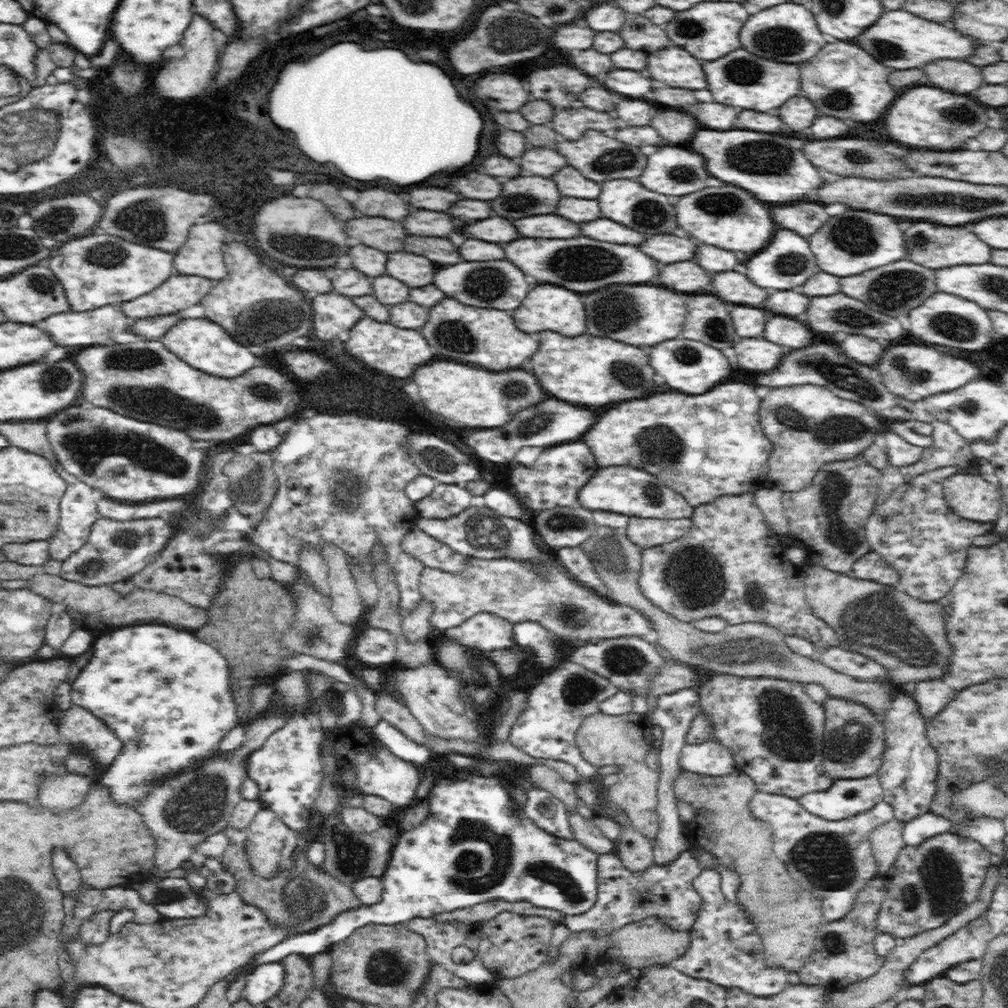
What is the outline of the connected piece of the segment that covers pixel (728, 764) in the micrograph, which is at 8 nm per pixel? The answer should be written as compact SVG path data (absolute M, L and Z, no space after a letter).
M714 741L688 743L680 752L680 766L686 771L707 777L735 773L735 762L727 748Z

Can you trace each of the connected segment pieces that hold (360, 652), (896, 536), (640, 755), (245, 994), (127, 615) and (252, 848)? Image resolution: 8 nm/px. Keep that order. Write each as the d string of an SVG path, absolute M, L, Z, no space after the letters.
M367 628L356 638L355 654L370 666L395 665L396 639L386 630Z
M943 467L939 470L916 476L914 479L912 479L912 482L902 484L900 488L896 489L896 492L892 493L892 496L889 496L889 498L887 498L885 501L878 504L877 508L873 511L872 516L869 516L868 520L865 521L865 539L870 543L871 552L875 552L877 555L880 555L896 572L898 572L900 575L900 584L898 584L897 587L904 593L926 603L937 603L952 590L955 582L962 576L962 574L964 574L964 568L968 558L968 548L973 545L973 540L976 537L993 531L993 523L981 523L980 521L971 521L960 518L960 516L958 516L945 501L942 485L943 480L947 479L948 476L958 475L961 473L963 473L963 471L958 468Z
M642 710L624 716L610 716L598 711L588 716L581 724L581 728L576 734L576 744L580 747L584 759L596 768L601 766L618 768L617 782L602 789L606 800L624 812L632 829L654 842L661 827L657 796L659 774L656 772L655 766L646 759L650 748L653 747L649 733L651 724L650 720L644 717Z
M279 962L261 964L244 976L242 997L252 1005L270 1000L284 984L284 969Z
M38 571L31 578L26 579L26 587L30 588L35 595L42 595L53 603L60 603L65 607L72 608L76 612L86 612L99 620L98 626L110 624L110 626L124 626L124 624L172 624L196 630L208 624L209 612L207 609L194 607L180 598L164 593L140 590L134 588L134 592L124 598L118 596L113 590L108 590L108 585L99 587L86 586L82 583L72 582L60 577Z
M260 810L248 834L247 850L253 872L260 877L273 877L281 864L298 846L298 833L291 830L273 811Z

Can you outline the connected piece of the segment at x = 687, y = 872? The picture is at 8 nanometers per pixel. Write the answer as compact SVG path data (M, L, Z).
M690 851L684 852L679 860L667 868L653 865L639 874L626 871L617 853L600 854L596 904L584 914L565 917L561 923L571 933L588 933L594 939L602 939L620 931L626 924L640 922L648 916L657 916L666 919L672 929L689 932L702 908L702 896L696 891L694 879L703 870Z

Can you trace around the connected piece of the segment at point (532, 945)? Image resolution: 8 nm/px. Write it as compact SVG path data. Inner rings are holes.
M502 912L479 924L482 940L476 955L494 975L495 980L520 977L522 973L532 972L542 962L546 962L557 924L557 921L544 916L522 916L513 912Z

